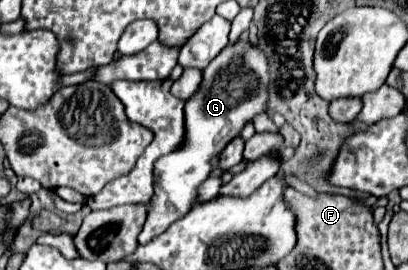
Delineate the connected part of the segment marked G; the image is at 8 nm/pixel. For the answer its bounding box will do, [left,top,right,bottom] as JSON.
[139,41,269,245]

